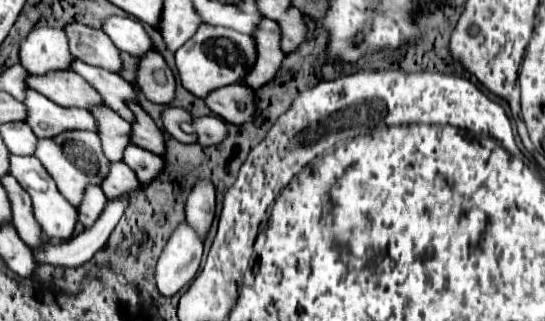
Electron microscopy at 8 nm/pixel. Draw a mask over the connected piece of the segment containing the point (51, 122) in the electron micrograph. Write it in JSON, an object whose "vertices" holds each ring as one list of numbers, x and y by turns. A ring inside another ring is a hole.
{"vertices":[[26,88,24,106,26,106,26,124,38,138,52,138,62,130,72,128,96,132,96,122,88,114,88,110,58,106,32,88]]}

